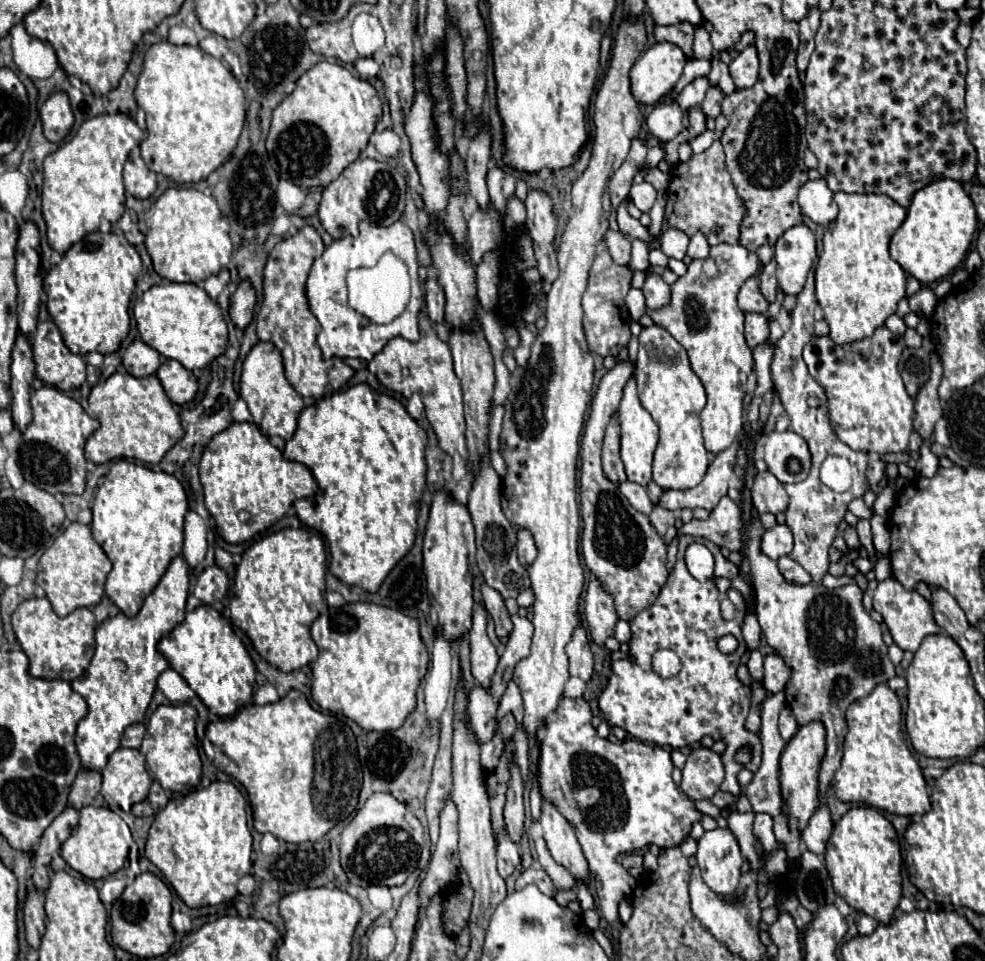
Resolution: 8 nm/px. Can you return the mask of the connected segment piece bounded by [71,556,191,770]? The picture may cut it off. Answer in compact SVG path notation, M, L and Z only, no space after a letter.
M177 556L169 564L155 590L145 598L143 608L133 618L119 612L97 628L95 656L89 668L71 682L73 690L81 694L89 706L87 716L77 726L77 750L83 768L101 770L109 756L119 748L123 730L143 720L143 714L155 692L155 682L159 674L169 668L169 662L157 650L157 644L185 618L185 602L191 584L189 572L191 570L185 558Z

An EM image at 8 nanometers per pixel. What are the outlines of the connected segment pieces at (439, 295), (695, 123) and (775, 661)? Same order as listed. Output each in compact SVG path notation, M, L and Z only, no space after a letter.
M427 278L425 284L425 306L427 306L427 316L431 318L431 322L443 322L443 310L445 310L445 294L443 288L439 286L439 282L435 278Z
M693 108L687 118L689 118L687 132L689 132L689 142L691 142L705 130L705 116L703 116L703 112L699 112L699 108Z
M767 654L765 656L765 680L763 680L763 686L775 694L775 692L781 692L785 688L789 680L789 668L787 664L783 662L783 658L779 654Z

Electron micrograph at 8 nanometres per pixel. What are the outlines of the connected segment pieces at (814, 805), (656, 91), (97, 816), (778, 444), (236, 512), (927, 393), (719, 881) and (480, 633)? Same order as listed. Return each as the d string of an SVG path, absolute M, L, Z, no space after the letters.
M819 720L799 726L795 736L787 742L781 754L781 794L785 798L785 810L795 828L805 828L807 820L819 808L819 790L817 790L817 772L825 756L825 726Z
M655 44L631 68L631 94L639 104L653 106L677 84L687 58L675 44Z
M85 806L79 810L79 814L81 814L79 824L71 832L71 836L61 844L63 860L73 870L77 870L79 874L83 874L85 878L91 878L91 880L107 878L107 876L115 874L117 870L121 870L129 856L129 848L133 844L131 830L123 822L123 818L117 816L109 808L95 808L95 806Z
M787 430L787 432L771 432L765 442L765 462L769 472L783 484L801 482L807 478L811 468L811 454L807 442Z
M233 422L231 428L213 436L199 464L205 506L217 522L219 536L229 544L241 544L281 520L299 498L313 496L319 486L309 468L285 460L253 422Z
M933 352L931 354L931 380L919 390L919 396L915 398L915 432L923 438L929 440L933 434L933 426L935 422L943 416L943 408L939 402L939 394L937 394L937 386L941 380L943 368L939 362L939 356Z
M725 828L705 832L695 856L703 882L715 894L723 896L725 902L733 902L743 866L743 856L733 832Z
M477 604L473 610L473 626L469 630L469 642L471 642L471 672L475 682L479 682L481 688L489 690L491 680L497 668L497 652L487 636L487 610L483 604Z

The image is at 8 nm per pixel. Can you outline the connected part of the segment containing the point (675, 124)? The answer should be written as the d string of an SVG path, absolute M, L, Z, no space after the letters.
M657 104L645 122L653 138L669 142L683 130L683 112L679 112L675 104Z

